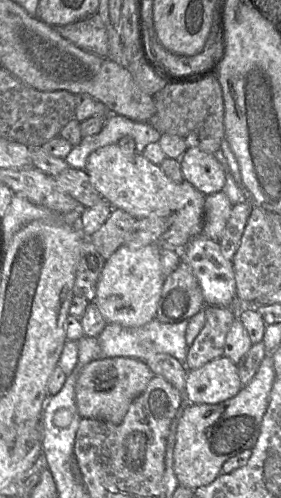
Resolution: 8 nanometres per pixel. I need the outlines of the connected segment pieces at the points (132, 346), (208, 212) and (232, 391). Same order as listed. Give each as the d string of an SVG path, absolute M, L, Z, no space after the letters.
M156 318L151 322L136 328L128 328L119 324L107 324L97 337L100 346L99 359L113 357L127 357L146 361L156 353L163 353L174 357L181 364L186 365L187 351L186 330L188 321L178 324L164 324Z
M224 191L208 195L204 202L202 236L219 242L232 211L232 204Z
M222 356L196 370L187 369L184 396L190 404L218 404L235 397L242 388L237 366Z

